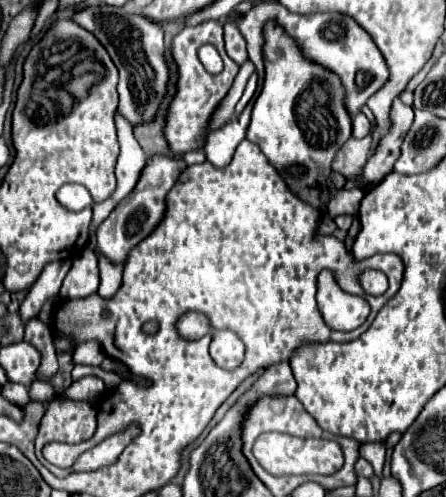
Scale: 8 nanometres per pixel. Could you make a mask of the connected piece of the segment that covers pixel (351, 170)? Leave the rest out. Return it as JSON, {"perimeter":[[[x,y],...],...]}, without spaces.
{"perimeter":[[[374,126],[370,128],[370,134],[364,138],[350,138],[346,142],[346,146],[342,146],[336,152],[336,158],[332,162],[332,170],[346,176],[346,178],[356,178],[358,168],[362,168],[362,160],[366,160],[366,156],[370,154],[370,144],[372,144],[372,134],[374,134]]]}

